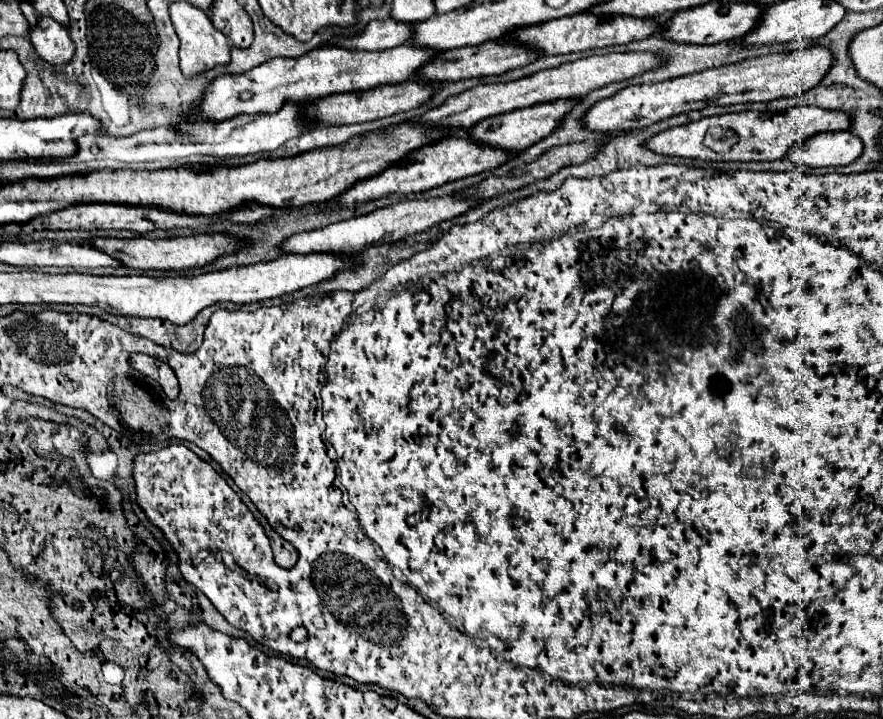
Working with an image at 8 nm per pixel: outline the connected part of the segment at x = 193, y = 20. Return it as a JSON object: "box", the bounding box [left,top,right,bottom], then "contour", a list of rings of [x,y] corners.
{"box":[168,1,230,77],"contour":[[[174,1],[168,5],[170,21],[174,25],[174,31],[180,39],[180,69],[186,77],[198,75],[202,71],[208,71],[216,65],[224,65],[230,59],[230,43],[228,39],[210,23],[208,15],[186,1]]]}

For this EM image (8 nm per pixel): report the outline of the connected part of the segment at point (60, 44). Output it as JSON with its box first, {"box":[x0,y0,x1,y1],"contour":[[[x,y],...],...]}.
{"box":[28,17,74,65],"contour":[[[38,17],[38,23],[30,25],[28,39],[36,47],[38,55],[52,65],[68,63],[68,59],[72,59],[74,55],[74,43],[68,37],[66,27],[56,23],[54,19]]]}

